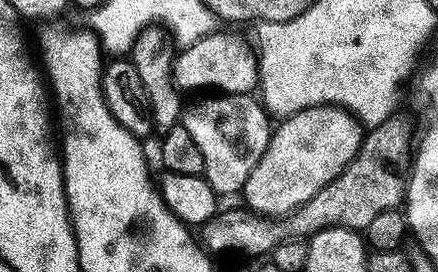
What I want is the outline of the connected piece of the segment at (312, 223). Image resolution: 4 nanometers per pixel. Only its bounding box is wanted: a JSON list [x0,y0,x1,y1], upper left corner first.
[200,114,413,256]

